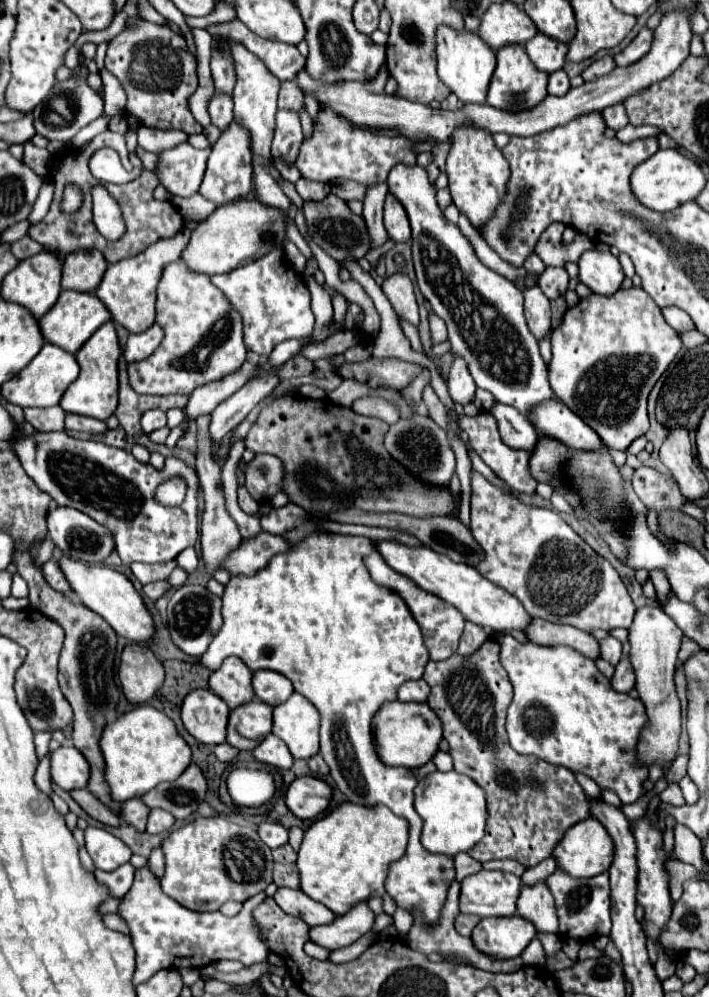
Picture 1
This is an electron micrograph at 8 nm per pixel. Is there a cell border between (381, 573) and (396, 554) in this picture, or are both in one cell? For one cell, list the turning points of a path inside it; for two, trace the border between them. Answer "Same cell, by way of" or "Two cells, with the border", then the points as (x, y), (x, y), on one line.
Two cells, with the border (378, 551), (393, 570), (404, 574), (404, 577), (411, 578), (413, 582), (416, 582), (417, 586), (420, 586), (420, 589), (435, 594)

